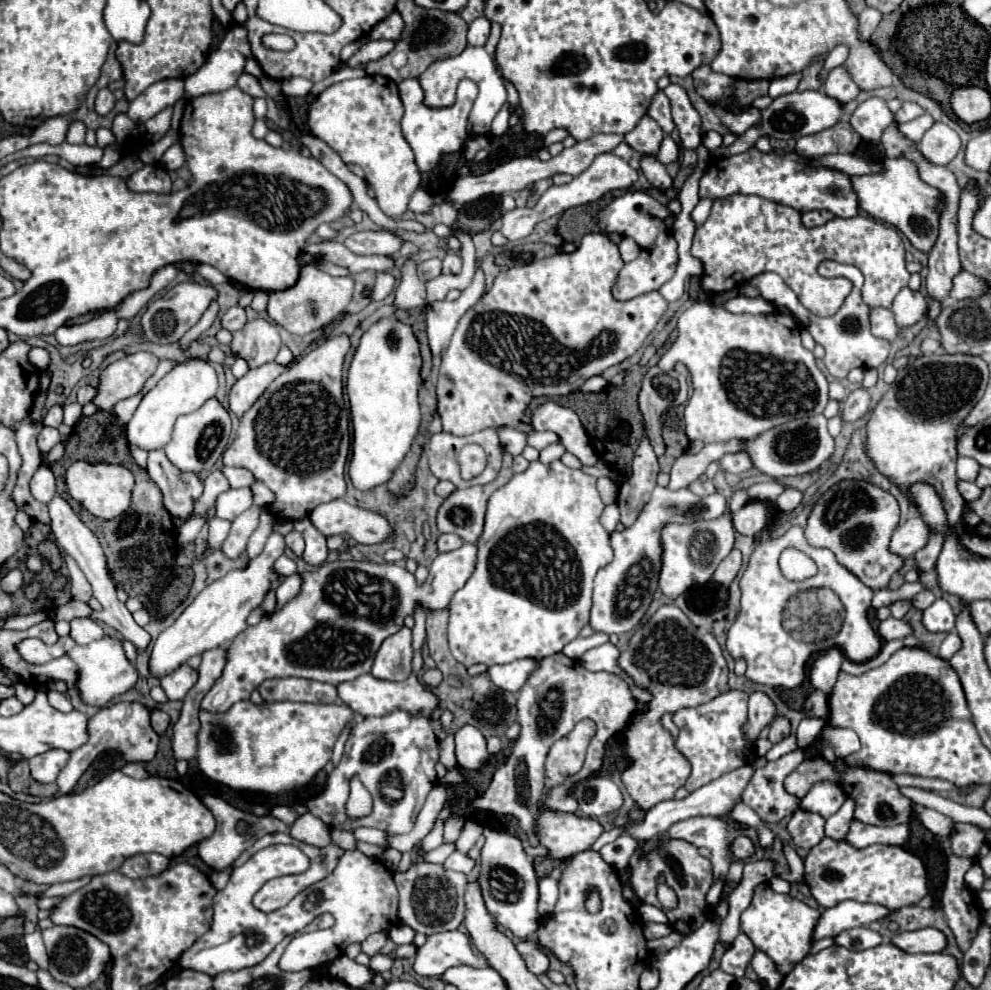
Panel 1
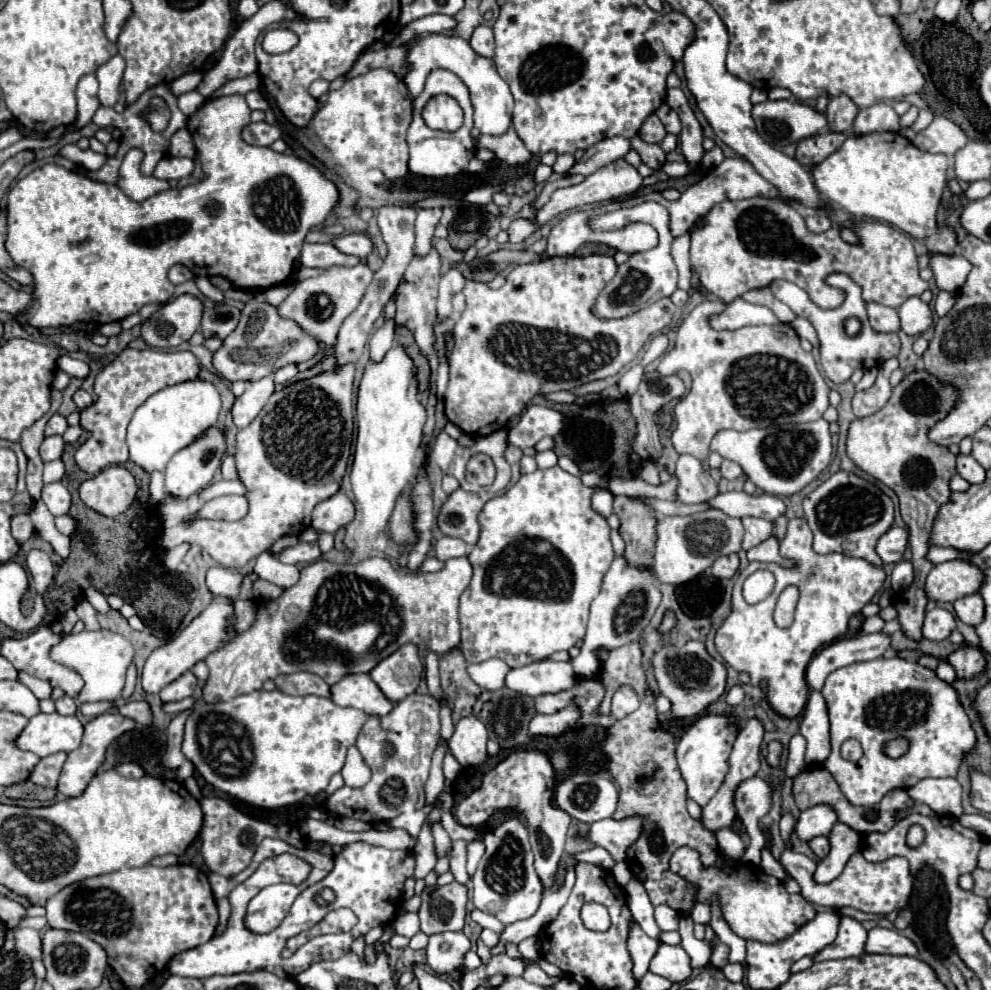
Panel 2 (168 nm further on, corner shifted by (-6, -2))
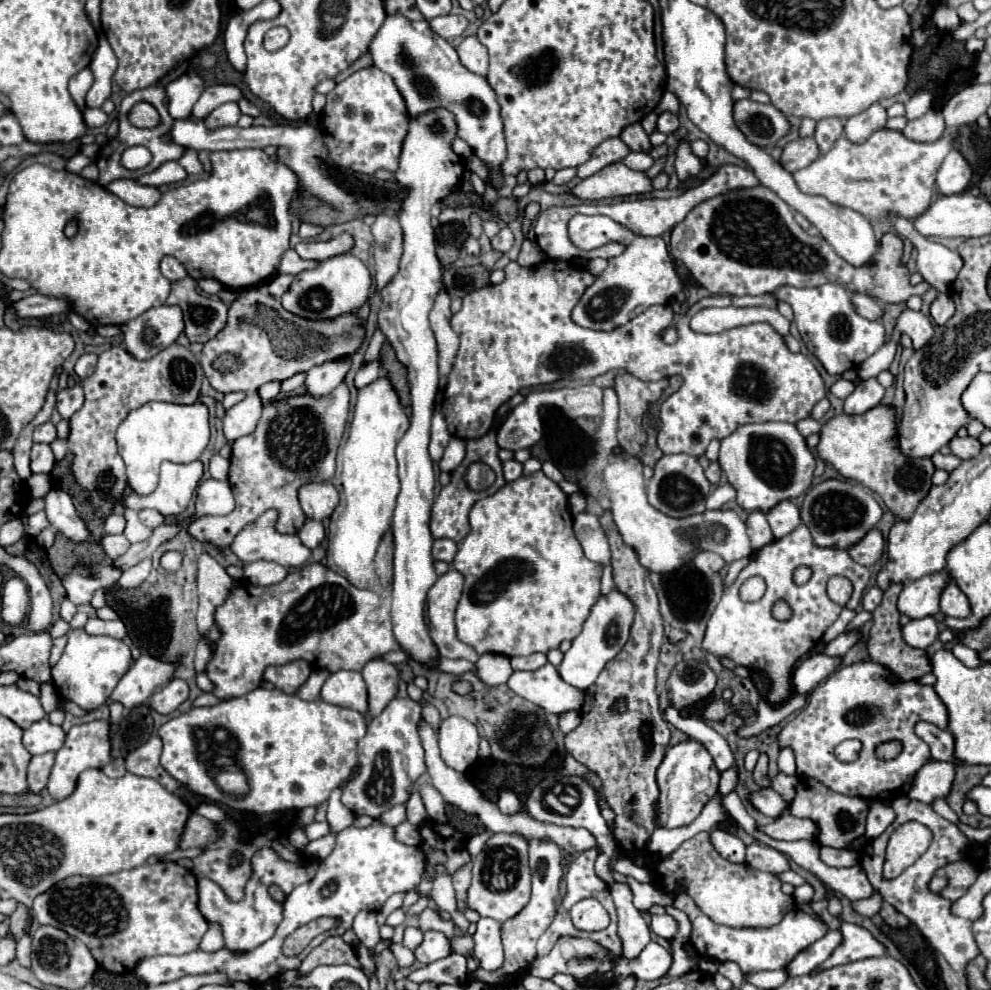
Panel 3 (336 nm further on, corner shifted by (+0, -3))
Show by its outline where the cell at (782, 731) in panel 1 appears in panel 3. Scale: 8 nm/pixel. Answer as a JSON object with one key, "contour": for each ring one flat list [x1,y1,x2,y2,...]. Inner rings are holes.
{"contour":[[764,753,758,757,758,763,754,767,752,777,754,777,754,783,758,787,770,787,770,779,768,779,768,757]]}

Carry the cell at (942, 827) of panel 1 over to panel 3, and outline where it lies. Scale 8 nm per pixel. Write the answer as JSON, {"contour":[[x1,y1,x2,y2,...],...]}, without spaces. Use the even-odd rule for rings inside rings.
{"contour":[[871,799,870,809,868,809,868,817,866,817,866,839,874,839,880,833,886,831,895,819,896,815,894,810,883,803,881,800]]}

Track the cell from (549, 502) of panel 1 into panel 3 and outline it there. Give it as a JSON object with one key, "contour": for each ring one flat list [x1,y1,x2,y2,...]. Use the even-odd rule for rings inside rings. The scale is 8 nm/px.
{"contour":[[542,471,532,473,530,477,520,477,518,481,506,483,502,489,498,489,494,495,488,495,484,499,480,499,474,509,470,511,470,525,472,531,468,533,468,537,460,543,460,549,452,561,452,567,464,575,464,591,462,591,462,599,458,603,456,609,456,631,458,631,458,639,470,647,476,649,478,655,484,653,498,653,498,655,506,655,506,657,516,657,516,655,532,655,536,651,550,651,550,649,558,649,558,645,564,639,574,639,580,631,582,625,592,609,592,605,598,601,600,597,600,577,602,577,602,565,588,561,584,557,584,551,578,543,578,539,574,537,572,531,572,515,568,511,568,497,562,493,562,489,550,481]]}

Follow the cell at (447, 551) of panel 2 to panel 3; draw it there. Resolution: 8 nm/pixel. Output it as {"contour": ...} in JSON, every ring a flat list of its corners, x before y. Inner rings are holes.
{"contour":[[436,539,434,547,432,547,434,559,436,561,446,561,446,563,452,563,456,551,458,551,458,545,454,541,450,541,450,539]]}

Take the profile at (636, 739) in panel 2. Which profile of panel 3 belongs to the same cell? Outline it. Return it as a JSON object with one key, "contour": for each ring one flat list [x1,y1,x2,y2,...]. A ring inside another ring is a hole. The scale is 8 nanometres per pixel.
{"contour":[[604,511,600,523,612,549,614,587,634,603,636,615,624,649,606,665,606,669,598,675,598,681,586,691,586,701,580,711,582,723,566,735,564,745,576,761,598,775,602,795,616,811,614,835,624,853,634,859,648,855,646,837,650,837,656,827,654,801,658,801,658,783,654,773,670,743,670,729,660,713,656,691,656,663,664,629,658,611,658,597,648,571,638,565,634,549,626,549,626,545,622,545,622,537,618,537,618,529,614,529,610,513],[618,699,626,701,626,711,622,713,616,711]]}

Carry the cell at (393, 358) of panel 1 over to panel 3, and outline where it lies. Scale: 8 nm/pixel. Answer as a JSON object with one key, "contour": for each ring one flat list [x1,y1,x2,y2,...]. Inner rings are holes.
{"contour":[[378,377,374,383,358,391,348,441,337,456,337,472,342,475,342,488,339,504,330,521,338,521,338,529,334,524,330,529,334,541,330,542,325,563,328,568,344,575,354,587,360,589,372,587,376,579,372,561,380,539,390,527,400,489,394,449,398,439,402,439,402,435,406,433,408,425,410,419,406,417,394,389,386,385,386,377]]}

